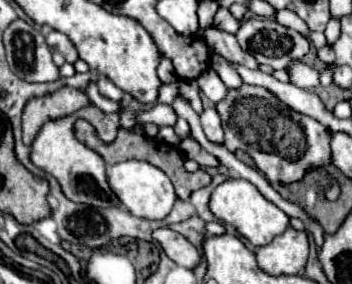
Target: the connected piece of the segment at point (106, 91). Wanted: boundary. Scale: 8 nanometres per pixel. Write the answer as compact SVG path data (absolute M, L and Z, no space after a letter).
M100 75L98 77L98 89L100 89L100 95L102 97L108 97L108 99L112 99L112 101L122 101L124 99L124 91L120 91L110 79L106 79L104 75Z

